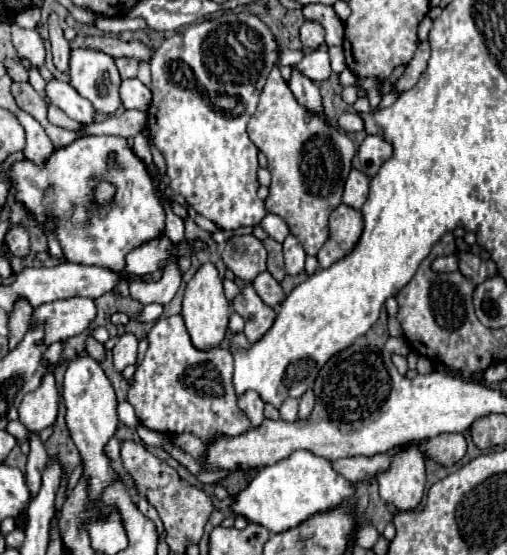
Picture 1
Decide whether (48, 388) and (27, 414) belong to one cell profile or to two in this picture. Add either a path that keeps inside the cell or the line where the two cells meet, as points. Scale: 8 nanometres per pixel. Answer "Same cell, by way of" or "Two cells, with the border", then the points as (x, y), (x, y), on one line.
Same cell, by way of (38, 395)

